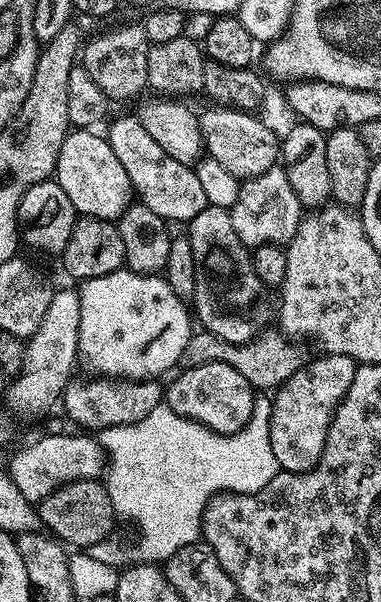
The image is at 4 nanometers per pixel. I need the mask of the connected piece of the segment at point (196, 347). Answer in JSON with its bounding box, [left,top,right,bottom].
[182,328,308,392]

